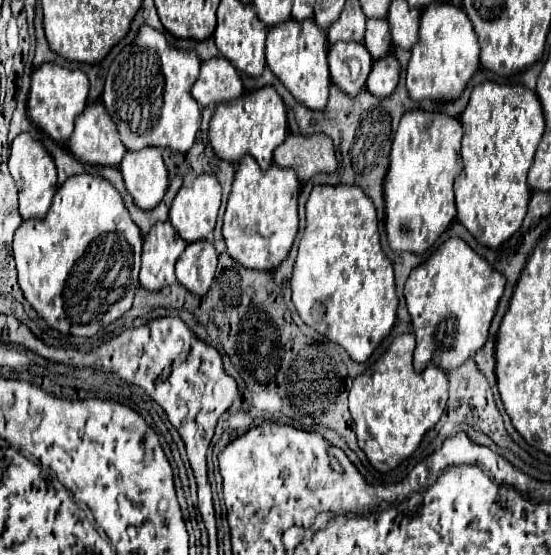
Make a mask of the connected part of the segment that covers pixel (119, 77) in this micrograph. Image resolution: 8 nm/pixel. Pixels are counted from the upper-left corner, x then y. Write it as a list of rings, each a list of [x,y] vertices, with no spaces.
[[[143,26],[137,38],[119,52],[119,56],[109,66],[101,102],[109,112],[111,120],[115,122],[127,150],[157,146],[171,148],[175,152],[187,152],[193,146],[201,126],[201,108],[191,96],[191,86],[199,76],[199,66],[201,60],[195,52],[183,52],[173,48],[159,30],[153,30],[149,26]]]

